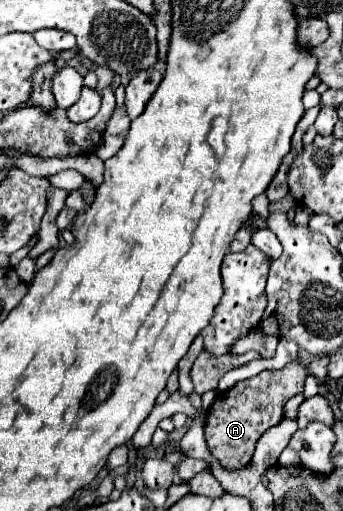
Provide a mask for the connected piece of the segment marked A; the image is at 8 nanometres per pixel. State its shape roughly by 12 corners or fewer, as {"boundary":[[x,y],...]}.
{"boundary":[[296,359],[220,393],[204,427],[228,471],[248,465],[282,405],[302,393]]}

